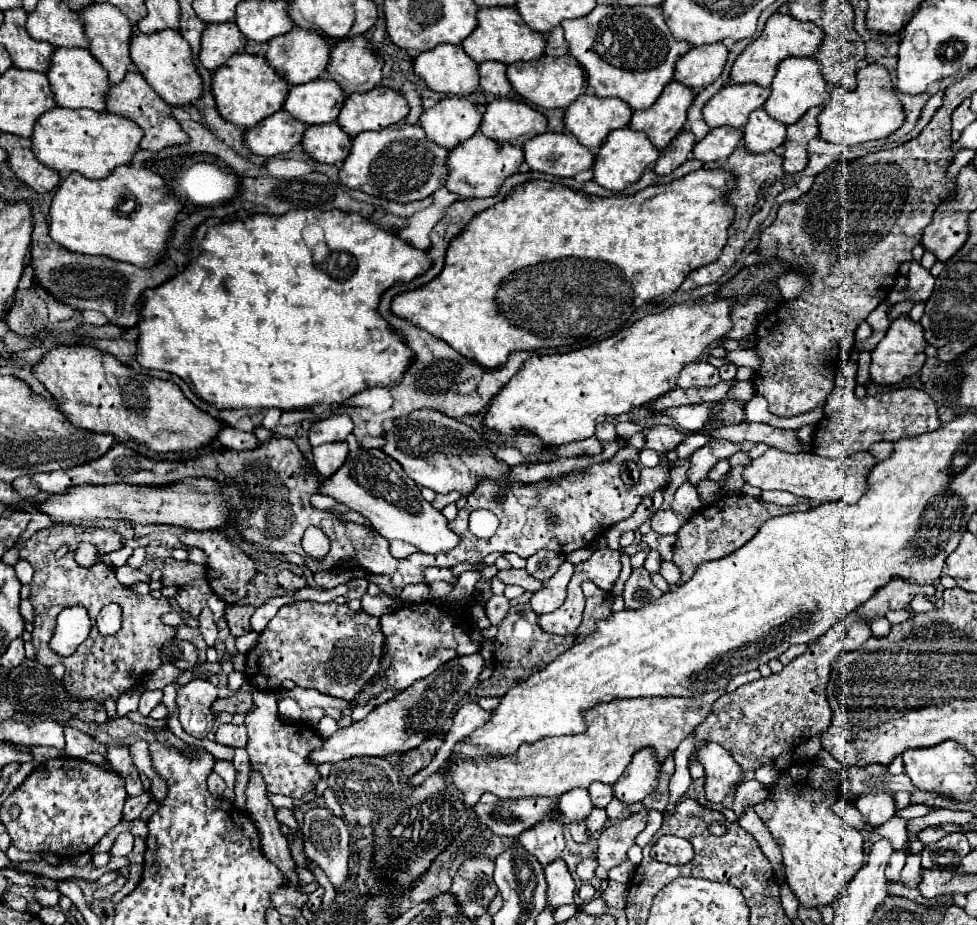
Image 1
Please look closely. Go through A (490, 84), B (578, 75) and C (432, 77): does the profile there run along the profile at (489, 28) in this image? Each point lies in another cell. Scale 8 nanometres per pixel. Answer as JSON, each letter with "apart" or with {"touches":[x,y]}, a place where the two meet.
{"A":{"touches":[494,60]},"B":{"touches":[526,61]},"C":{"touches":[468,55]}}

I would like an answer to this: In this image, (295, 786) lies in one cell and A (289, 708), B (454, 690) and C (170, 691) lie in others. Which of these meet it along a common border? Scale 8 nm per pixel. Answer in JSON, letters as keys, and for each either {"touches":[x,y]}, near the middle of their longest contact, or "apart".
{"A":{"touches":[282,718]},"B":{"touches":[311,753]},"C":"apart"}

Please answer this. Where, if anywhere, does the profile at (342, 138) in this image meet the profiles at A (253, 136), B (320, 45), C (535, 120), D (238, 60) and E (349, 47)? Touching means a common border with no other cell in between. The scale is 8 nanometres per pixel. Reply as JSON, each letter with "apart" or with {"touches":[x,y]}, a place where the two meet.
{"A":{"touches":[303,134]},"B":"apart","C":"apart","D":"apart","E":"apart"}

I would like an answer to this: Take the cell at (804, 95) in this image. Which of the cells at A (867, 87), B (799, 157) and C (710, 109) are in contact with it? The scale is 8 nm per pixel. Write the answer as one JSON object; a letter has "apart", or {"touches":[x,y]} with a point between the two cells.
{"A":{"touches":[829,97]},"B":{"touches":[803,114]},"C":{"touches":[768,97]}}

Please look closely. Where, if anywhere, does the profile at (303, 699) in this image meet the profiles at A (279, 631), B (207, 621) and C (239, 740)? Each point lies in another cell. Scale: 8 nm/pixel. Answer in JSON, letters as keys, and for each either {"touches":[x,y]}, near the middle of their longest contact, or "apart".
{"A":{"touches":[324,694]},"B":"apart","C":"apart"}

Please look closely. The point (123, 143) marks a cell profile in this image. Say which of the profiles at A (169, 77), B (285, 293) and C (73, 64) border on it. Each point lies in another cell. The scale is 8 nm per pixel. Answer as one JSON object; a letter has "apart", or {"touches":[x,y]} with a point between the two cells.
{"A":"apart","B":"apart","C":{"touches":[82,107]}}

